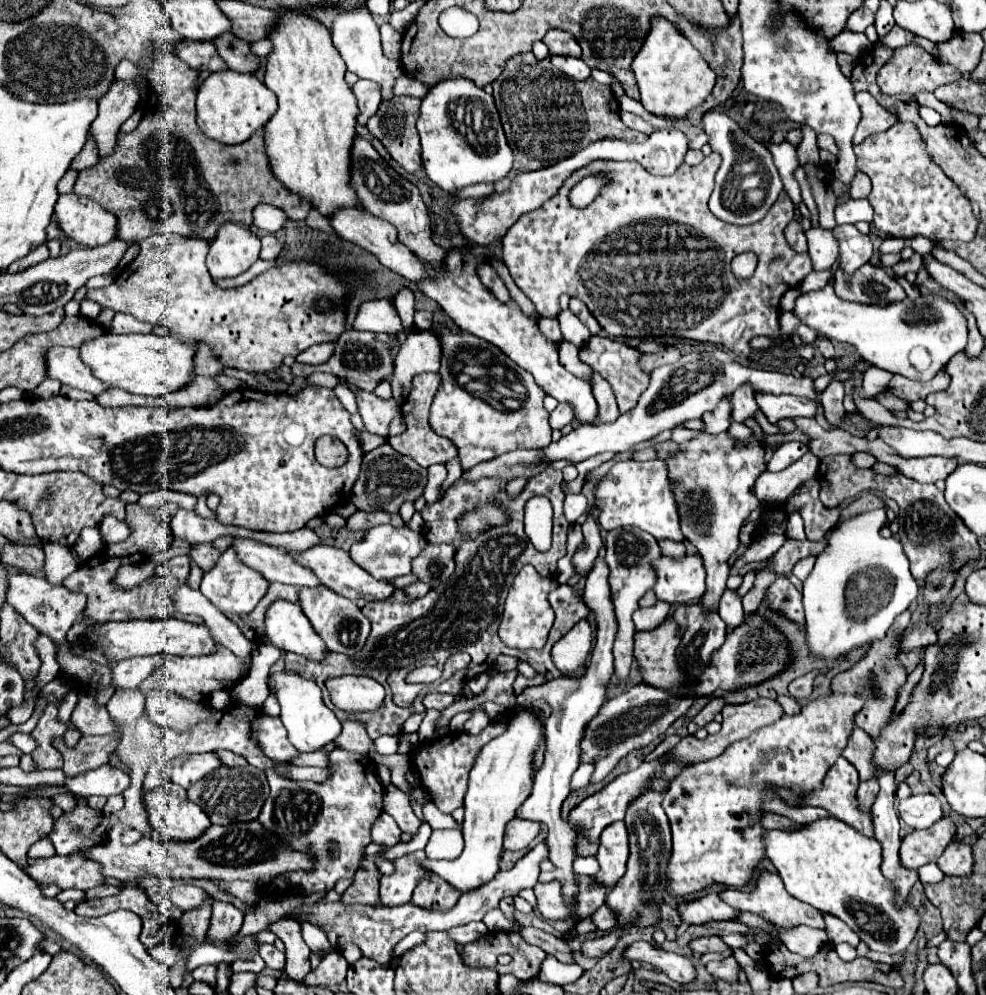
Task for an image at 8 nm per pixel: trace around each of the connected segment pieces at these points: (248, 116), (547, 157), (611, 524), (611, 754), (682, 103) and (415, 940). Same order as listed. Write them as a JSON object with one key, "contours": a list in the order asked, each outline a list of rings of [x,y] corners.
{"contours":[[[[222,70],[210,74],[200,84],[196,108],[198,126],[208,138],[214,138],[222,144],[242,144],[272,118],[276,112],[276,96],[254,74]]],[[[532,52],[518,54],[508,60],[504,72],[492,82],[496,108],[508,144],[514,152],[514,168],[504,182],[512,182],[518,174],[540,170],[560,162],[596,142],[598,138],[626,140],[626,126],[618,116],[618,102],[610,88],[592,78],[578,82],[556,70],[548,70],[548,60],[534,60]]],[[[660,458],[648,460],[648,462],[616,462],[610,472],[598,482],[596,488],[598,498],[598,524],[606,530],[622,528],[622,526],[638,526],[646,532],[650,532],[656,540],[674,540],[684,542],[684,534],[680,530],[680,516],[678,516],[678,504],[668,484],[668,472],[666,462]]],[[[646,682],[632,686],[626,694],[606,700],[598,716],[588,724],[586,736],[582,740],[582,762],[592,762],[596,766],[596,772],[592,774],[592,782],[604,780],[610,774],[610,770],[618,764],[620,758],[624,758],[632,750],[648,746],[652,740],[664,734],[676,718],[686,714],[692,702],[694,698],[688,694],[668,696],[662,688],[650,686]]],[[[660,14],[650,18],[650,30],[642,40],[642,48],[634,56],[632,70],[640,88],[642,106],[656,116],[668,116],[674,120],[684,120],[694,108],[704,104],[716,84],[714,70],[694,44]]],[[[412,932],[412,934],[408,934],[408,936],[394,948],[394,952],[396,952],[394,956],[396,956],[396,958],[394,958],[392,962],[396,962],[408,948],[412,948],[412,946],[416,946],[416,944],[420,944],[420,942],[424,942],[424,934],[422,934],[422,932]]]]}

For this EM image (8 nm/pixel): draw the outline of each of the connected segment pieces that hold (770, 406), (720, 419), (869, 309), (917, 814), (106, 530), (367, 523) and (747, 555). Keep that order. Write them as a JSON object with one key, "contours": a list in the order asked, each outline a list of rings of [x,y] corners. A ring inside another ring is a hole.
{"contours":[[[[758,396],[756,402],[760,410],[766,414],[770,424],[776,424],[782,418],[794,418],[794,416],[808,416],[814,418],[818,412],[818,402],[804,398],[804,396]]],[[[722,400],[722,404],[718,404],[718,408],[714,408],[714,412],[708,412],[706,416],[702,416],[704,420],[704,432],[706,434],[720,434],[726,432],[730,426],[730,402]]],[[[828,282],[822,290],[800,294],[792,312],[818,334],[856,346],[864,362],[920,382],[934,378],[954,354],[964,350],[968,340],[966,318],[954,304],[942,298],[928,298],[928,302],[904,300],[888,306],[858,304],[838,298],[832,282]],[[926,308],[928,320],[924,318]]],[[[912,794],[898,804],[898,814],[910,828],[922,830],[942,818],[942,808],[934,794]]],[[[106,516],[100,524],[100,534],[104,544],[118,544],[126,540],[126,536],[130,534],[130,528],[126,526],[124,520],[114,520],[112,516]]],[[[358,510],[346,520],[348,530],[368,530],[368,528],[374,528],[378,524],[404,526],[404,522],[398,514],[388,514],[388,512],[382,512],[382,510],[376,510],[376,512],[360,512]]],[[[768,534],[765,537],[760,541],[755,539],[746,548],[745,553],[730,568],[741,568],[752,562],[764,561],[774,554],[786,540],[784,534]]]]}

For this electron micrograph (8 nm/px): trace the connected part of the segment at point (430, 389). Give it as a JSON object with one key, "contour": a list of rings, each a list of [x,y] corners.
{"contour":[[[426,372],[426,374],[418,374],[412,378],[412,388],[410,388],[410,394],[408,398],[404,400],[402,404],[402,416],[404,416],[404,422],[406,422],[406,432],[400,434],[400,436],[392,436],[388,440],[388,444],[400,452],[400,454],[406,454],[406,456],[412,456],[418,464],[422,464],[424,468],[432,466],[432,464],[446,464],[448,460],[452,460],[458,450],[456,446],[448,440],[448,438],[442,438],[438,436],[428,418],[430,418],[430,404],[432,404],[432,398],[436,394],[436,390],[440,388],[442,384],[442,376],[440,374],[432,374],[432,372]]]}

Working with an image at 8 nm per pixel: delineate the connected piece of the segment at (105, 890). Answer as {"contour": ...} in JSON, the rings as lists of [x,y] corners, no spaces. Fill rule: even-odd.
{"contour":[[[102,884],[102,886],[97,886],[94,890],[86,892],[86,900],[114,896],[114,894],[118,894],[118,892],[120,892],[120,888],[116,888],[116,886],[108,886],[108,884]]]}

